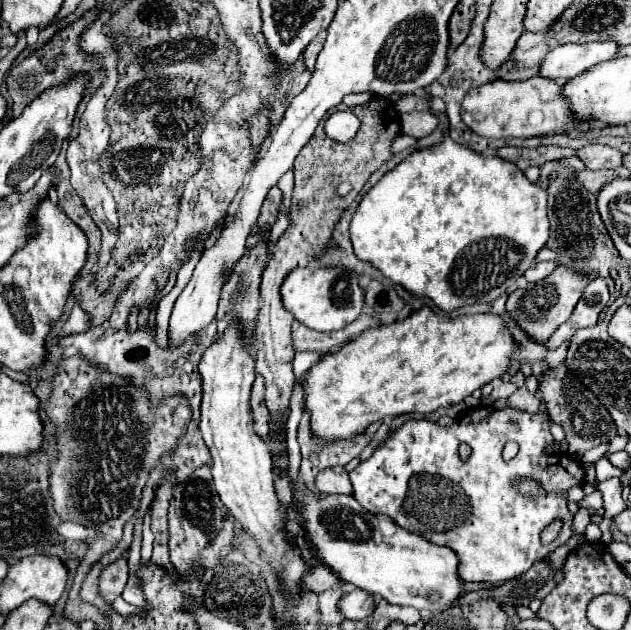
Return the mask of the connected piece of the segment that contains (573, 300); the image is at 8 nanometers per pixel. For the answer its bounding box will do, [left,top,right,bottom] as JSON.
[507,266,597,342]

